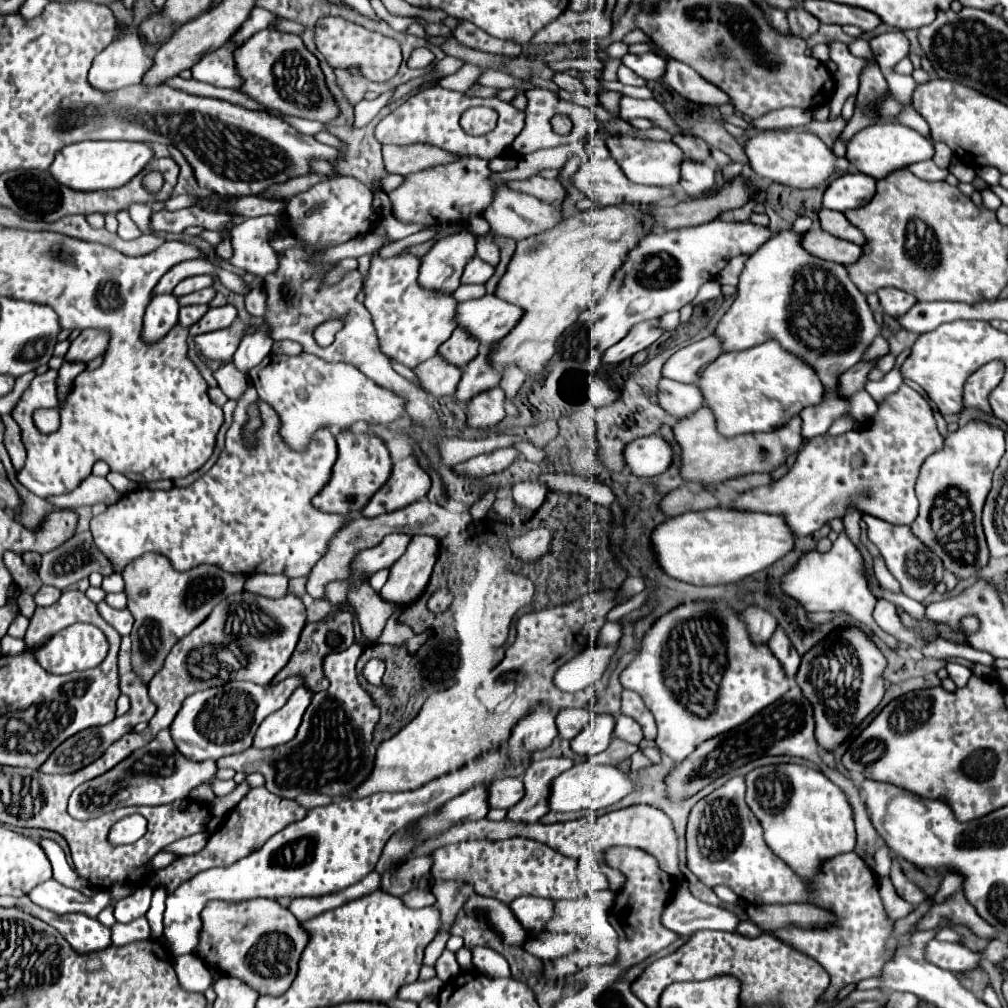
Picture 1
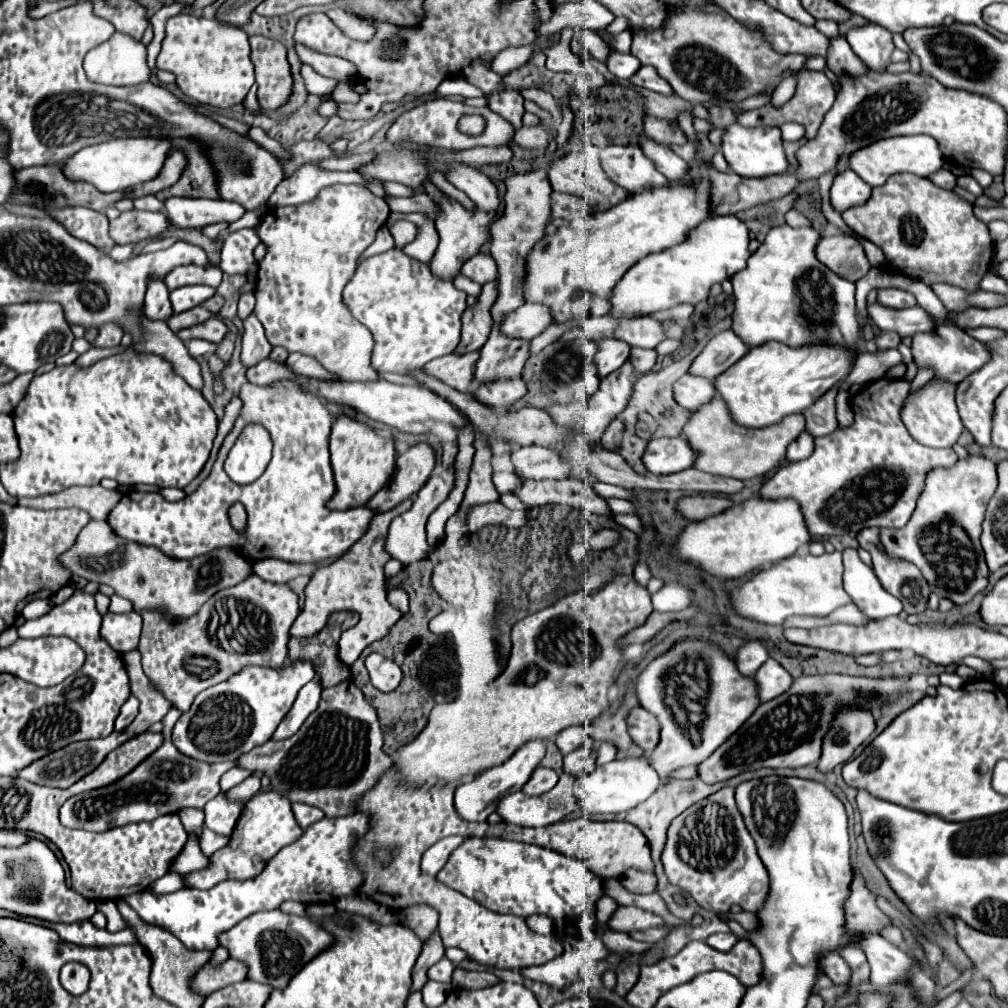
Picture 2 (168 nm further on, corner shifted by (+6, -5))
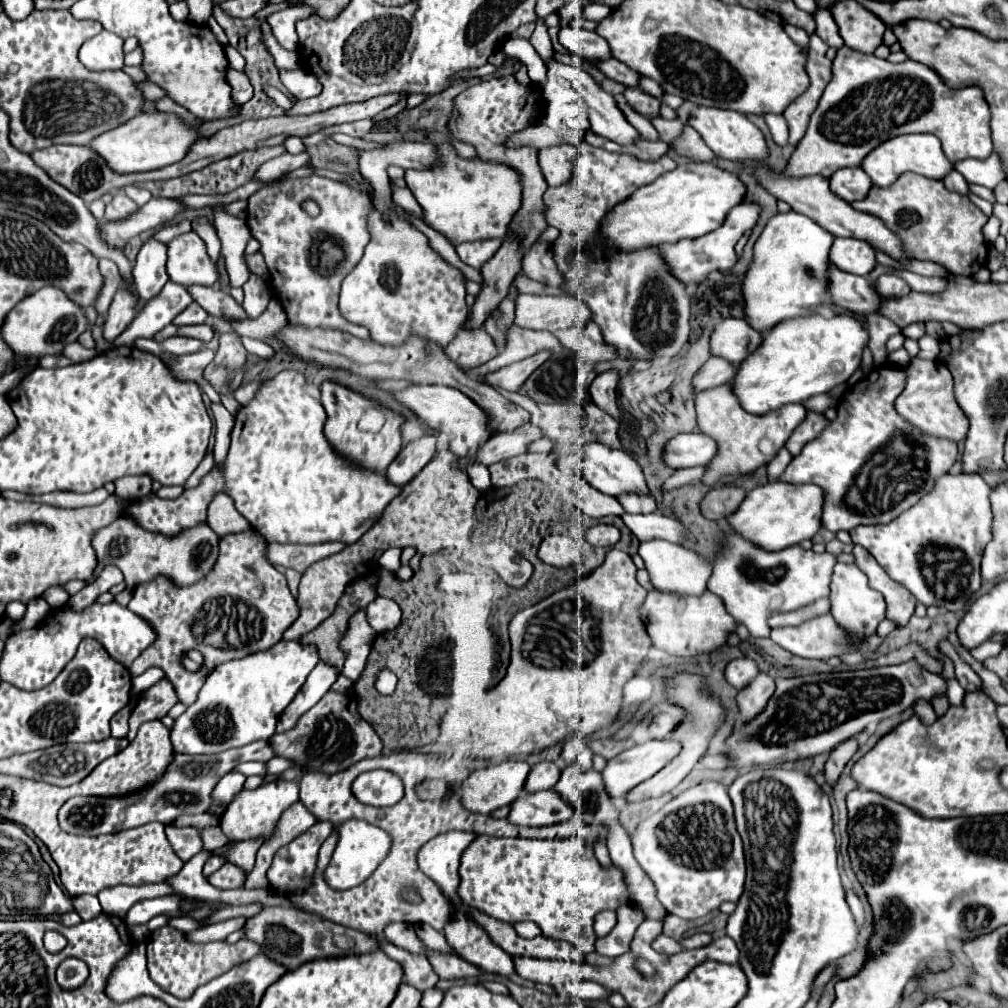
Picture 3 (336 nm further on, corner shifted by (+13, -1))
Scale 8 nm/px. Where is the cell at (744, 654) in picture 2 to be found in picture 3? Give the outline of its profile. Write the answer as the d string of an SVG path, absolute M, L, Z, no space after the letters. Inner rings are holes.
M739 658L739 660L733 660L727 664L725 668L725 680L735 688L735 690L741 690L741 688L747 688L749 682L759 674L757 670L757 664L749 658Z

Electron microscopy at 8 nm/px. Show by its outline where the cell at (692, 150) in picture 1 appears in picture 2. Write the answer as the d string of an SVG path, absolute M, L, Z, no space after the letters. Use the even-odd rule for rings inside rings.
M648 116L648 118L644 120L644 134L646 134L650 140L654 140L654 142L658 142L658 144L666 144L666 146L670 146L670 144L682 146L682 144L688 142L686 136L684 136L684 132L682 132L678 126L672 126L672 124L668 124L668 122L656 120L656 118L652 118L652 116Z

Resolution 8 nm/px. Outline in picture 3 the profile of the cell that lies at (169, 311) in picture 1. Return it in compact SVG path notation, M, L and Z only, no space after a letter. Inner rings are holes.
M149 238L137 254L137 264L133 268L135 290L141 300L151 300L161 292L165 282L169 280L165 270L167 246L155 238Z

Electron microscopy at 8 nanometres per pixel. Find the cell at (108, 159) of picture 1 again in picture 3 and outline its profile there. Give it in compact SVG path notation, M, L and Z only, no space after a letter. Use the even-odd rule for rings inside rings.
M141 112L133 120L127 120L125 124L97 136L91 142L91 148L99 152L115 172L129 174L129 172L147 172L147 170L165 168L169 164L183 160L189 148L199 138L201 138L199 126L185 122L175 114Z

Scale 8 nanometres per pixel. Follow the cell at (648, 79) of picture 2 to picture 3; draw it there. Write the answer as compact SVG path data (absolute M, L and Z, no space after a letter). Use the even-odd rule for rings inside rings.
M609 58L609 60L593 62L593 64L595 64L595 68L597 68L599 72L605 74L605 78L611 78L611 80L621 82L621 84L625 84L625 86L637 86L637 84L639 84L639 74L637 74L635 70L627 68L625 64L621 64L619 60Z

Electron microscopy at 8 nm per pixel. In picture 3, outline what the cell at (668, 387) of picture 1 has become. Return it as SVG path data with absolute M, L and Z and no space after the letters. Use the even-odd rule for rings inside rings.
M711 356L703 368L697 372L697 376L693 378L693 386L695 390L707 390L707 388L715 388L715 386L723 386L727 382L733 380L733 376L737 374L737 366L731 364L729 360L721 358L721 356Z

